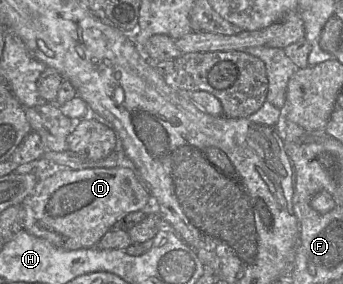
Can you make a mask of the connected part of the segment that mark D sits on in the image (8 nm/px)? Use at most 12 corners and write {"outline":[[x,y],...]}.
{"outline":[[125,166],[55,168],[21,206],[24,230],[96,247],[151,195]]}

